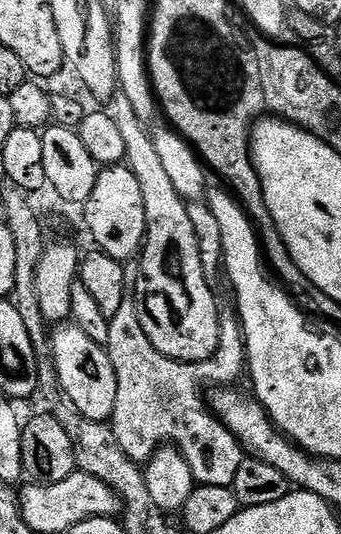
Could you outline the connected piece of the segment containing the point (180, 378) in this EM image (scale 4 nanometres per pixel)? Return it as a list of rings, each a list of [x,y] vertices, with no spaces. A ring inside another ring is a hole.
[[[132,260],[126,263],[125,266],[125,300],[121,300],[121,309],[118,310],[117,316],[113,316],[109,320],[109,340],[105,347],[109,360],[113,364],[113,372],[117,372],[117,404],[113,404],[113,412],[109,419],[109,425],[112,432],[117,436],[117,444],[121,444],[121,452],[125,452],[125,456],[129,456],[129,460],[138,462],[140,464],[146,464],[151,455],[164,444],[170,444],[177,447],[179,451],[185,456],[185,460],[189,464],[189,468],[193,472],[196,483],[201,486],[229,486],[233,484],[233,476],[237,476],[237,468],[241,468],[241,464],[244,460],[244,452],[241,448],[241,444],[237,440],[237,436],[233,436],[233,432],[229,432],[229,428],[225,428],[225,424],[221,424],[221,420],[216,418],[210,410],[205,408],[205,396],[200,390],[199,385],[203,385],[203,388],[210,388],[213,386],[225,386],[228,384],[238,383],[239,377],[244,377],[245,367],[247,364],[247,342],[243,338],[243,325],[239,323],[238,313],[234,309],[224,309],[219,315],[219,343],[217,344],[217,350],[213,352],[213,356],[209,360],[204,362],[178,362],[172,358],[167,358],[161,352],[157,352],[157,348],[153,348],[151,341],[145,336],[145,332],[141,328],[141,324],[137,320],[137,312],[135,311],[135,278],[139,274],[138,261]]]

